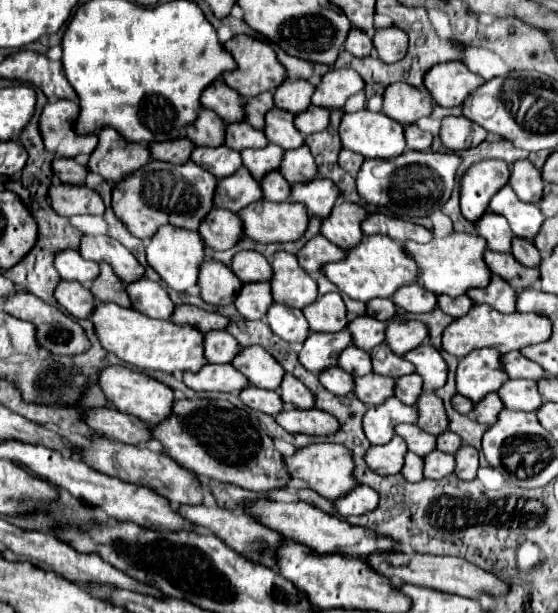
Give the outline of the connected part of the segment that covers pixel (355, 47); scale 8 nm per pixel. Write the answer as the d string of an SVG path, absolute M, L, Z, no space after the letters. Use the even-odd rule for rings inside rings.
M352 28L348 38L346 38L346 50L358 58L364 58L364 56L370 56L372 54L372 38L368 38L362 30L358 28Z

